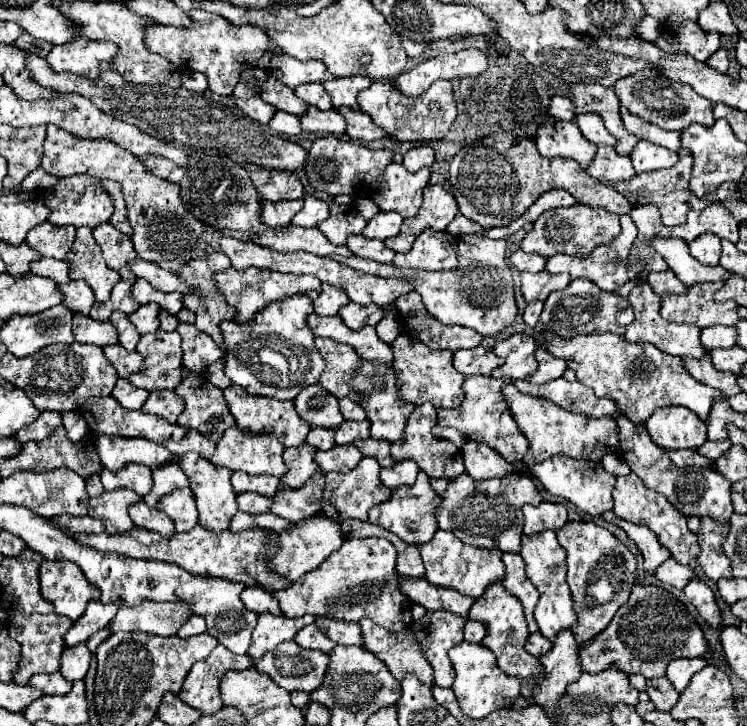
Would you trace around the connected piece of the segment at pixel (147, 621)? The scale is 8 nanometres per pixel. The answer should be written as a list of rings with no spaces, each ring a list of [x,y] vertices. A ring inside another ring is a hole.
[[[141,603],[141,607],[121,607],[109,623],[111,633],[141,631],[151,635],[175,635],[177,629],[189,619],[191,611],[185,603]]]

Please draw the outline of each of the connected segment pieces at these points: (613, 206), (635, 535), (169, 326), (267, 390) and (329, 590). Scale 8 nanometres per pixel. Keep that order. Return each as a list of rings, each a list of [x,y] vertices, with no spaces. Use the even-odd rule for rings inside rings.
[[[499,131],[493,133],[489,137],[479,139],[477,143],[461,149],[453,161],[451,161],[451,193],[455,195],[457,203],[459,203],[459,211],[479,223],[481,227],[501,227],[501,225],[509,225],[511,221],[519,219],[543,193],[551,191],[551,189],[565,189],[569,191],[579,203],[589,205],[589,207],[601,207],[609,213],[615,215],[629,215],[629,211],[633,209],[633,205],[629,203],[629,199],[625,199],[617,189],[593,179],[591,175],[587,175],[585,171],[581,171],[581,167],[577,167],[577,163],[569,163],[567,159],[545,159],[541,157],[541,153],[537,151],[537,145],[533,143],[533,139],[521,139],[509,131]]]
[[[607,511],[601,517],[607,523],[613,523],[613,525],[621,527],[627,533],[627,537],[639,547],[639,551],[643,555],[643,567],[645,567],[647,573],[653,573],[657,569],[657,565],[661,565],[665,559],[669,559],[669,551],[665,551],[659,545],[657,537],[647,527],[641,527],[641,525],[635,525],[635,523],[629,523],[629,521],[623,521],[623,519],[617,519],[613,515],[613,511]]]
[[[161,311],[159,313],[159,321],[161,321],[161,329],[163,331],[175,331],[177,325],[179,325],[179,319],[167,311]]]
[[[293,295],[289,299],[265,307],[265,311],[261,311],[257,319],[249,325],[241,325],[237,321],[223,321],[221,333],[225,337],[225,353],[227,353],[225,375],[231,379],[231,383],[243,387],[249,395],[263,395],[281,401],[293,401],[303,387],[319,383],[319,377],[325,371],[325,359],[319,355],[313,333],[307,327],[305,319],[309,313],[313,313],[313,303],[309,303],[309,297]]]
[[[347,539],[341,549],[331,553],[317,569],[305,573],[287,589],[271,593],[285,617],[327,615],[341,621],[359,621],[369,617],[389,631],[405,627],[403,615],[409,615],[409,601],[397,591],[395,577],[395,547],[387,539]]]

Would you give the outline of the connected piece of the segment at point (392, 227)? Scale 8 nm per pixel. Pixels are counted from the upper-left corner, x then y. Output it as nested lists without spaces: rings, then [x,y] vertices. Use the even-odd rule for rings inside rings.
[[[377,213],[371,221],[367,221],[365,229],[363,229],[363,235],[369,237],[369,239],[389,239],[393,235],[399,233],[399,227],[401,227],[401,221],[403,217],[397,215],[397,213]]]

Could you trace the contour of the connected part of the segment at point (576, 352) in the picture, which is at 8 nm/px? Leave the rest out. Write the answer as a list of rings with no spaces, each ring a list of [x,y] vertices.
[[[545,331],[543,335],[547,337],[545,349],[555,357],[565,359],[567,365],[575,371],[579,383],[593,389],[599,397],[613,399],[621,413],[633,423],[645,423],[657,407],[665,405],[683,405],[705,421],[713,399],[721,395],[721,391],[695,381],[685,371],[681,357],[671,357],[651,343],[629,343],[613,333],[575,335],[573,339],[561,339],[551,335],[551,331]]]

